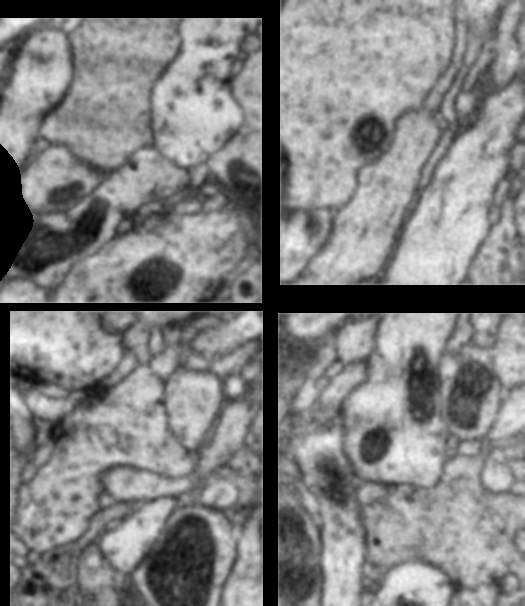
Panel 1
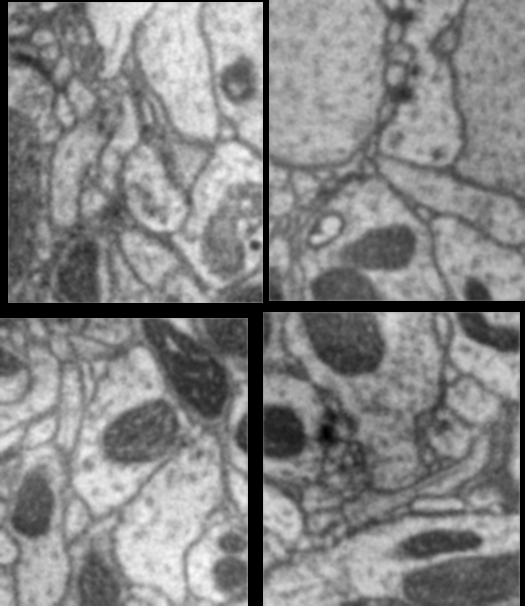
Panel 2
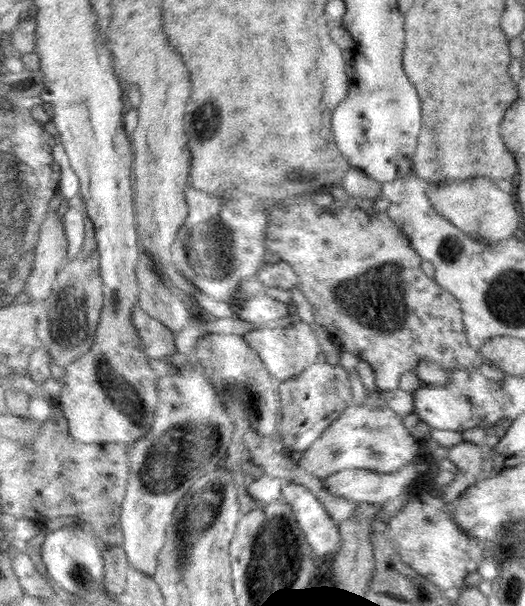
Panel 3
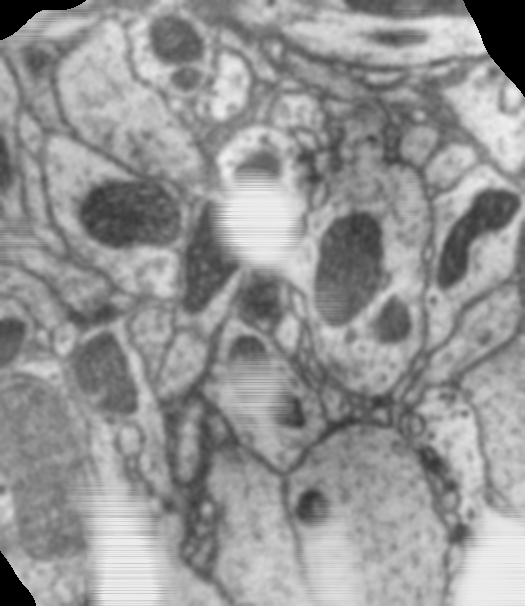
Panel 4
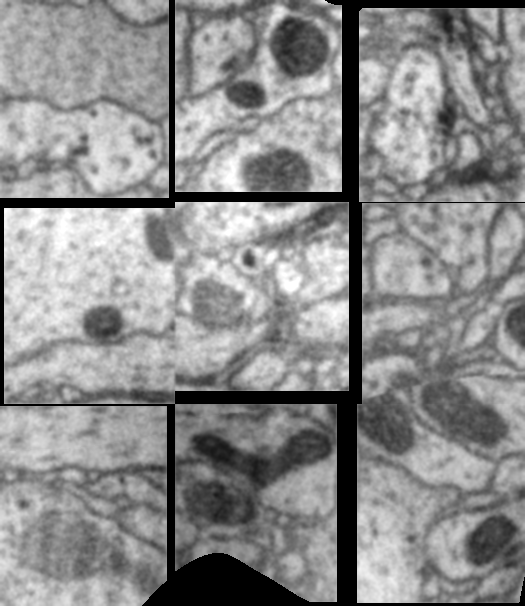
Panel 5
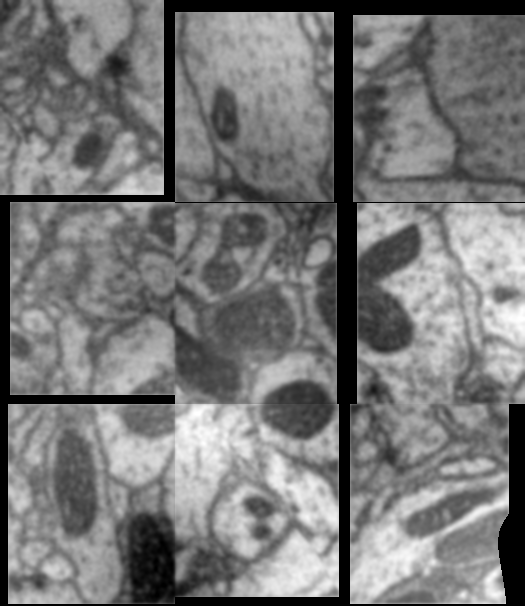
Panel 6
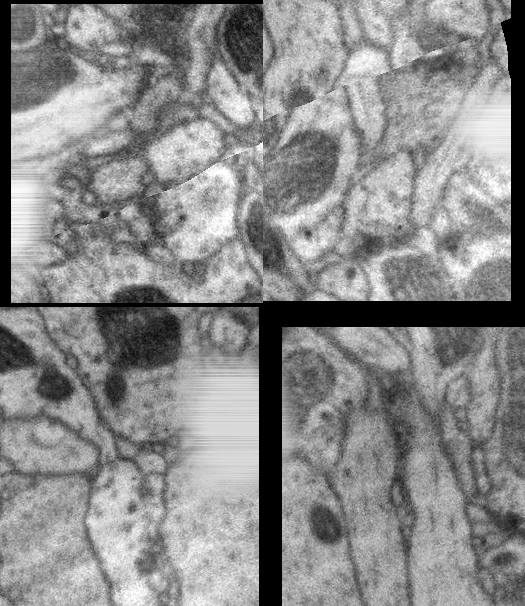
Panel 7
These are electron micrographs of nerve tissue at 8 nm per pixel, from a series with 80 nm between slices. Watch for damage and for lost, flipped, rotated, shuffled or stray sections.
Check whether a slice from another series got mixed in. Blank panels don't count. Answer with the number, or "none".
none

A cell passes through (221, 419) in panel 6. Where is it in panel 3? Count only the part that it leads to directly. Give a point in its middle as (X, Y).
(192, 571)

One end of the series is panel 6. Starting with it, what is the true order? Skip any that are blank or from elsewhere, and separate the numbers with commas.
6, 2, 4, 7, 3, 5, 1

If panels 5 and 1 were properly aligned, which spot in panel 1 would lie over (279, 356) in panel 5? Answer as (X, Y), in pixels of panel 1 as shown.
(338, 345)

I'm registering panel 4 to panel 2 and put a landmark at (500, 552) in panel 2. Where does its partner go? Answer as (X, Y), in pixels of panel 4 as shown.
(453, 16)

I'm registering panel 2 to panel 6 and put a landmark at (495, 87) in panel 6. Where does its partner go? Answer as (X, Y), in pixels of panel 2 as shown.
(503, 94)

